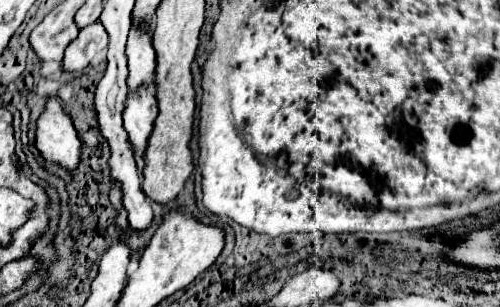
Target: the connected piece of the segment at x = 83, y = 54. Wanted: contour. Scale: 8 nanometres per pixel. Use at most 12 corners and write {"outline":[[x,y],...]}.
{"outline":[[101,23],[69,43],[63,71],[81,73],[107,47]]}

